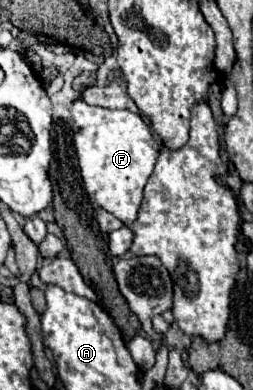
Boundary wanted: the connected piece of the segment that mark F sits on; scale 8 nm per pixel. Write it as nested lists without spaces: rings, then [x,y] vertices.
[[[78,99],[72,105],[72,133],[88,197],[120,221],[132,223],[138,215],[142,189],[152,175],[160,153],[160,145],[156,143],[148,123],[128,109],[112,111],[92,107]]]

